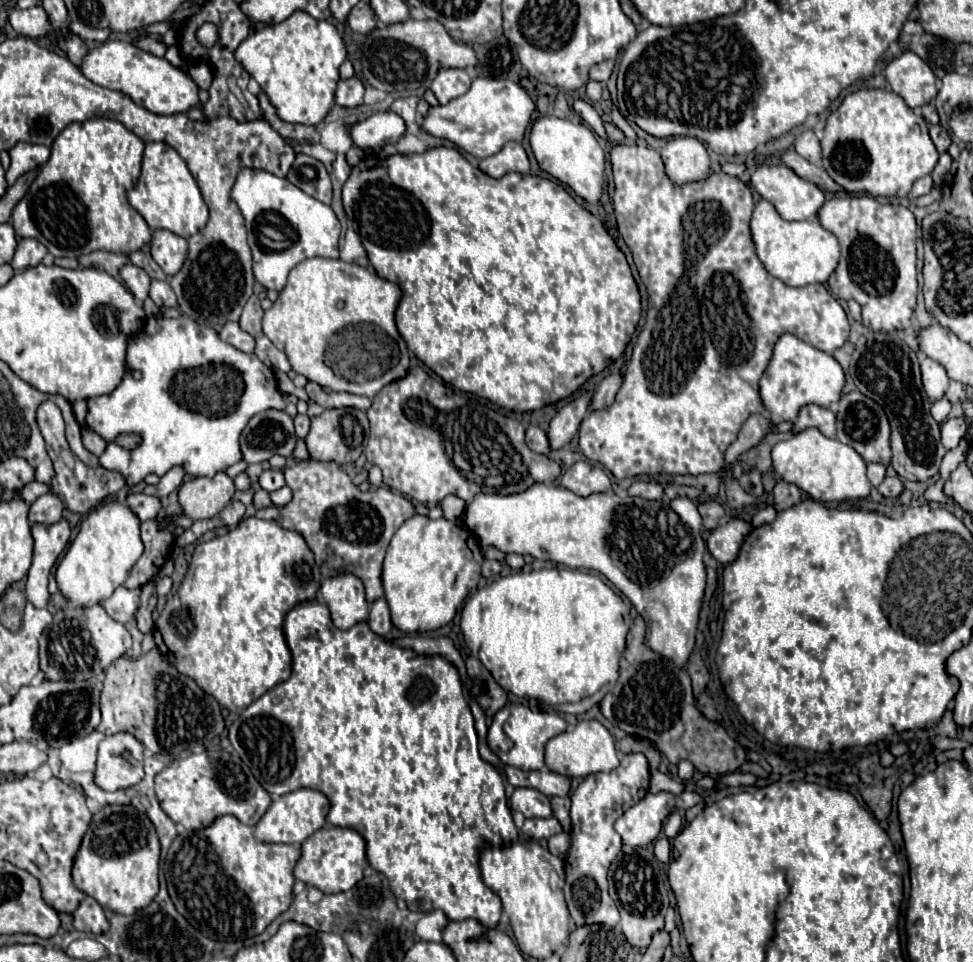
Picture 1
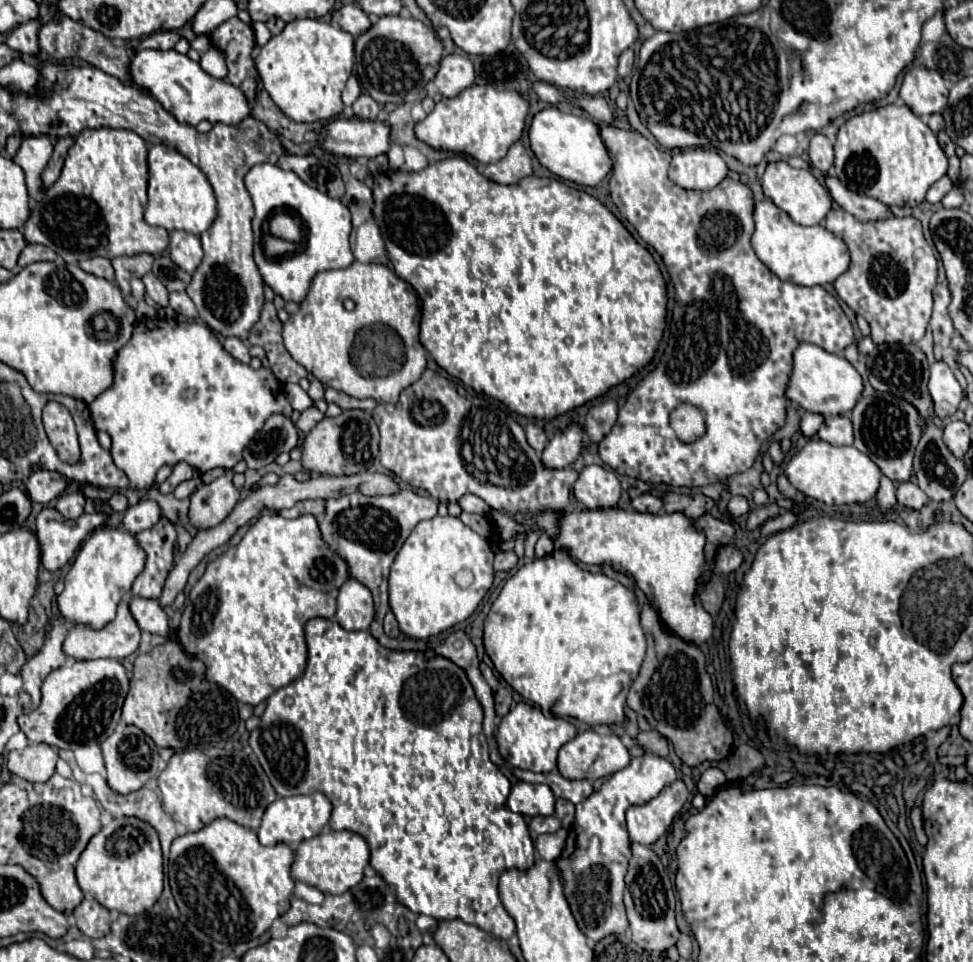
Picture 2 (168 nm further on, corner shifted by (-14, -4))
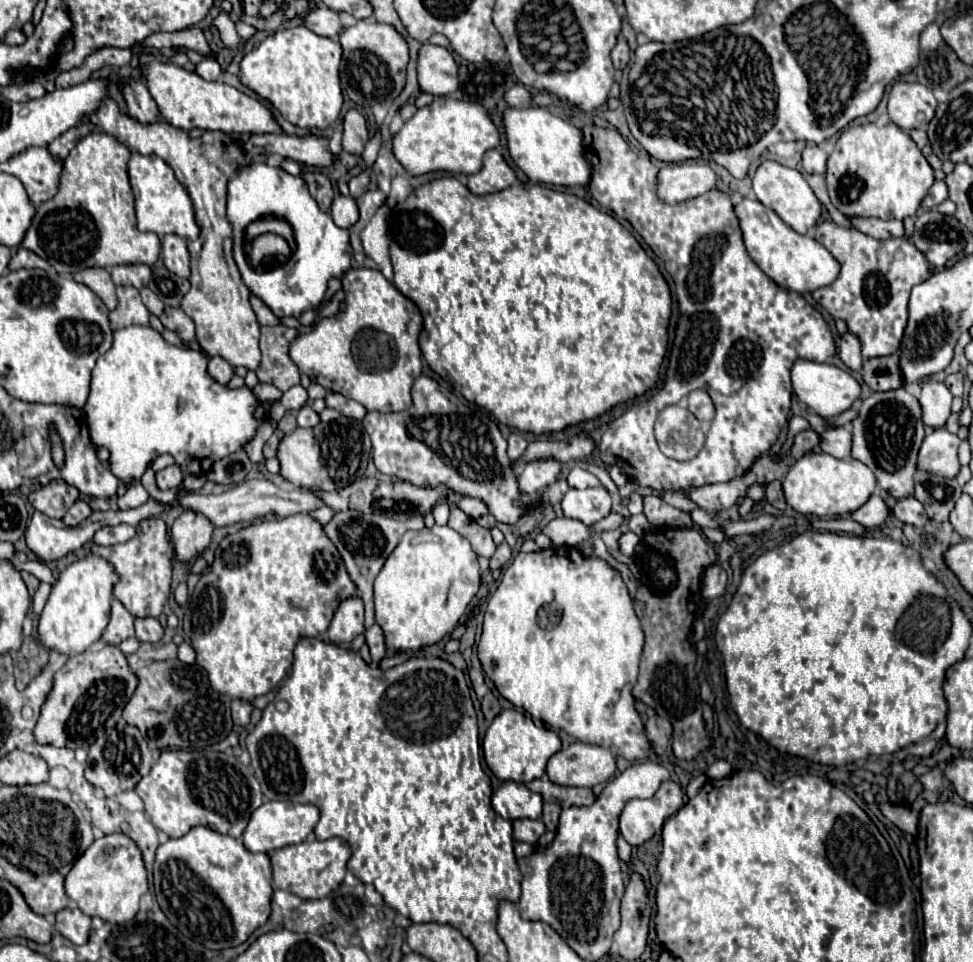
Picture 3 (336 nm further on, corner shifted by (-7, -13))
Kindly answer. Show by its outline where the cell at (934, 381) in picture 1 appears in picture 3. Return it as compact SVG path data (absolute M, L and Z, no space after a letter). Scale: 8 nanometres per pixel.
M925 381L919 403L923 407L923 423L927 427L943 427L951 415L951 391L941 381Z

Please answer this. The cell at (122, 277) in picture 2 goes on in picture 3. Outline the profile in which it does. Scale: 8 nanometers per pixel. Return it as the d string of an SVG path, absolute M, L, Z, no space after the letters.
M117 265L111 267L111 279L115 285L131 285L141 289L151 279L151 269L147 265Z

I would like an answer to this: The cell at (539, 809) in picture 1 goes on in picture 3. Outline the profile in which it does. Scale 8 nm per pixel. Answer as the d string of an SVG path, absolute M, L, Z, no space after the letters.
M507 781L503 783L491 799L493 809L503 819L539 819L541 817L541 797L539 793L531 793L523 783Z

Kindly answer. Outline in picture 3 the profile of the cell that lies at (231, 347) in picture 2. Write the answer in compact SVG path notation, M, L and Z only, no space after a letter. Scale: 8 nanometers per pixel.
M211 357L209 359L209 375L215 379L215 381L219 381L219 383L223 383L223 385L227 385L229 381L231 381L231 377L235 375L235 367L233 365L229 365L223 357Z

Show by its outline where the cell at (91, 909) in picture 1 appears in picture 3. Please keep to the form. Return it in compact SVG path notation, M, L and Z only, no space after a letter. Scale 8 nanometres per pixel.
M67 907L57 913L55 929L73 945L85 945L89 941L91 917L85 915L79 907Z

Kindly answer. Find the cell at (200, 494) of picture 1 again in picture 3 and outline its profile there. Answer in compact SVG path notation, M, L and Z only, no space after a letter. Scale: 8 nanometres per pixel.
M191 509L183 511L171 527L175 557L181 561L189 561L199 555L209 545L213 529L215 525L211 525L211 521L203 517L203 513L195 513Z

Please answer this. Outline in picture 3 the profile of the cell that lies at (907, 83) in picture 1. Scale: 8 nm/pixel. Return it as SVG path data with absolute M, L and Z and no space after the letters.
M897 81L891 87L887 111L891 121L897 123L903 131L927 129L931 117L935 115L937 99L933 91L921 83Z

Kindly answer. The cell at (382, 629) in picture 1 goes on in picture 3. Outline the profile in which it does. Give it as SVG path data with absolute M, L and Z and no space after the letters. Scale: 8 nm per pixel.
M375 623L371 629L365 631L365 639L367 639L367 645L371 649L371 659L379 663L385 657L385 635L383 635L383 629Z

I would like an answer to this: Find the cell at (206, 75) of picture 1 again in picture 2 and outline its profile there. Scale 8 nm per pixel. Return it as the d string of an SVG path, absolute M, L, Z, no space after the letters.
M210 48L208 52L202 54L200 58L200 66L214 78L226 78L228 70L226 70L226 60L224 60L224 54L218 50L218 48Z

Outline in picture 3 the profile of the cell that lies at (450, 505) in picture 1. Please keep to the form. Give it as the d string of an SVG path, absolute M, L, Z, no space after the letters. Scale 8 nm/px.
M463 497L463 499L459 499L457 507L459 507L463 513L467 513L467 517L471 517L471 519L479 519L481 515L487 513L487 505L485 505L483 501L479 501L479 499L471 499L471 497Z

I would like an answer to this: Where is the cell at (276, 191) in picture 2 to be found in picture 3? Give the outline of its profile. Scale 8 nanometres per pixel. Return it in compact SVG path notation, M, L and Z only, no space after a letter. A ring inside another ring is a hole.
M253 163L239 169L227 187L227 219L233 225L233 255L245 285L277 317L299 317L303 311L319 305L327 291L327 281L331 277L343 277L343 273L351 267L349 231L337 227L331 215L319 209L301 177L293 177L279 167ZM265 215L285 219L295 229L297 247L287 261L277 259L277 265L265 263L265 267L253 267L247 251L243 249L243 231L249 223Z

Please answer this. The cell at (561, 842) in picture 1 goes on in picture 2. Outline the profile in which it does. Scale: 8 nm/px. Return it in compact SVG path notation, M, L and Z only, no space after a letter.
M560 828L556 834L542 834L535 840L535 848L538 856L546 861L554 861L562 854L562 848L566 843L568 830Z

